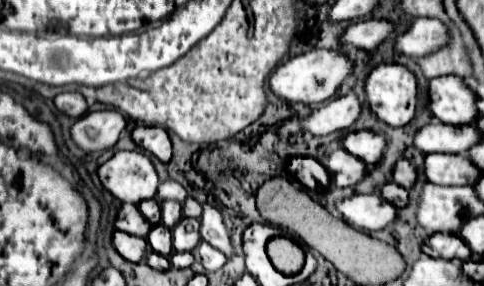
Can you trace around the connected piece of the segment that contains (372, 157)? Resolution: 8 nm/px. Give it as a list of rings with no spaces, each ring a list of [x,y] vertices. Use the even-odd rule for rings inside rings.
[[[355,131],[355,133],[349,133],[345,139],[343,139],[343,147],[363,159],[365,163],[369,165],[375,165],[383,159],[383,151],[385,151],[385,137],[375,133],[375,131]]]

